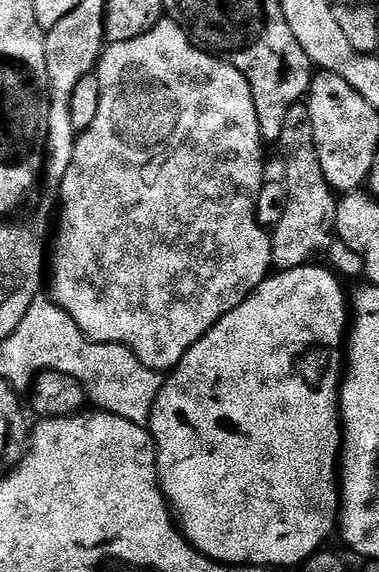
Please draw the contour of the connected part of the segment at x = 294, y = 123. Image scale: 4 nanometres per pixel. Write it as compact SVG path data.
M299 104L288 112L288 120L284 120L284 132L280 143L281 157L286 159L287 178L286 186L289 190L287 210L283 214L278 226L272 230L272 256L273 265L278 270L291 270L300 268L313 263L318 253L325 251L332 241L332 235L335 233L334 221L338 211L339 199L335 191L331 190L328 180L324 180L324 168L320 168L320 160L316 156L316 144L312 136L312 120L308 116L305 105Z

